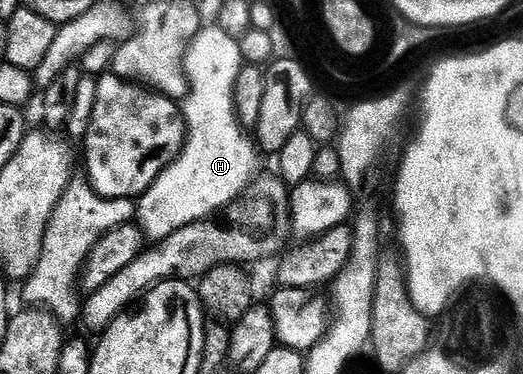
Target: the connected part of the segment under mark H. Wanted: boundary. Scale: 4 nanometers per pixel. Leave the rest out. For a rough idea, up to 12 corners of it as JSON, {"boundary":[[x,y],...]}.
{"boundary":[[218,24],[187,49],[187,140],[138,199],[162,240],[252,181],[233,84],[240,41]]}

